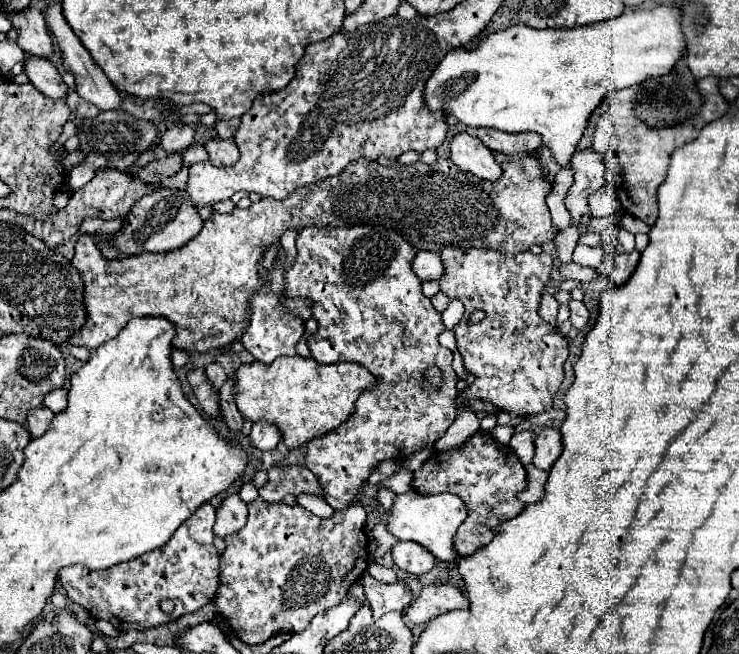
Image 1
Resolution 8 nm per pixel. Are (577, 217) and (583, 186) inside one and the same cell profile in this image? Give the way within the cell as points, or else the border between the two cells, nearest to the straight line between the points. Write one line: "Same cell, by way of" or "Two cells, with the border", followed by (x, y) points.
Same cell, by way of (575, 199), (579, 188)

